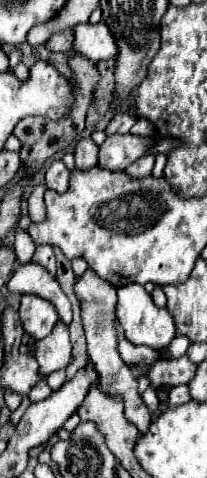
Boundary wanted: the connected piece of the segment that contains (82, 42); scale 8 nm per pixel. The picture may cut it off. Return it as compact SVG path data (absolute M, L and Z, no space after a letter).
M104 21L96 25L82 23L82 25L74 25L72 29L74 29L74 49L76 51L84 53L92 61L116 57L118 47Z

